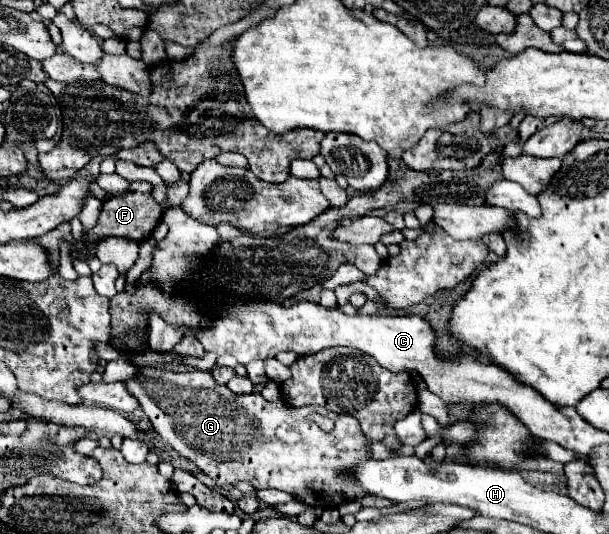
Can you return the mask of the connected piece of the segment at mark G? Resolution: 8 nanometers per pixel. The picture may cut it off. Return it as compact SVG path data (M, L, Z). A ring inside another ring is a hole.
M148 368L148 372L140 370L124 380L124 386L138 398L158 436L220 484L232 486L238 480L246 480L258 490L278 488L298 498L310 490L316 494L340 492L346 500L366 494L360 488L344 488L336 480L340 468L352 468L356 460L370 458L366 448L368 440L360 432L358 420L348 414L334 414L324 406L292 408L282 404L282 400L268 402L262 394L238 396L226 386L218 386L210 372L200 370L174 372ZM312 412L332 418L336 428L322 432L308 420Z

